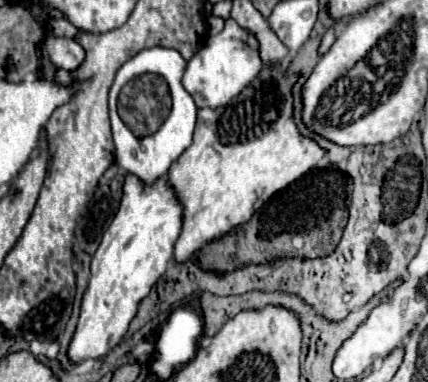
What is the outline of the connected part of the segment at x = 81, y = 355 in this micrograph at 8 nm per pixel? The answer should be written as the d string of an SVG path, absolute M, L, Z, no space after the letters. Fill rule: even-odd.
M126 174L124 178L124 194L120 200L120 208L110 222L108 230L104 232L104 238L92 258L92 276L86 288L86 294L82 298L82 310L80 320L70 344L70 358L76 364L82 364L86 358L104 358L126 334L130 320L134 318L134 312L138 310L138 304L144 296L148 296L150 288L156 284L156 280L164 274L168 262L174 256L174 242L178 240L182 230L182 204L176 198L174 188L168 184L166 176L158 178L154 184L144 184L138 176Z

